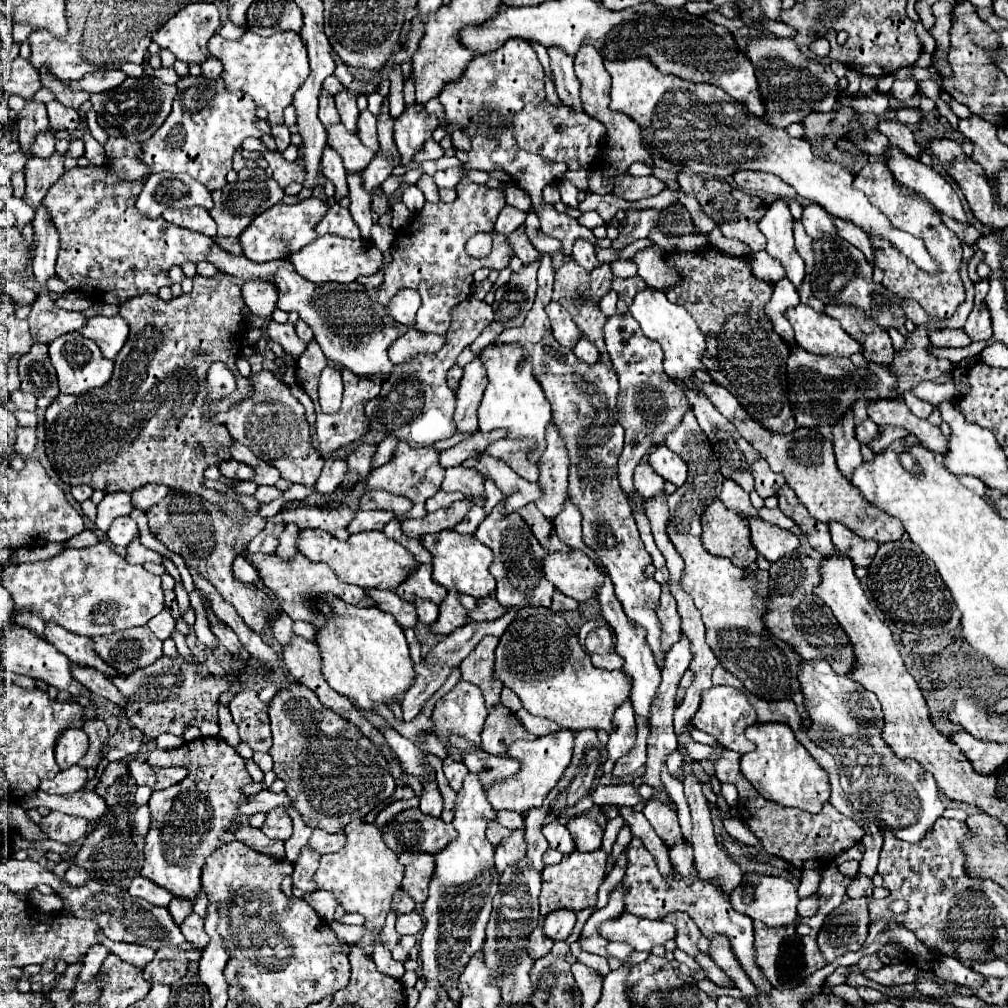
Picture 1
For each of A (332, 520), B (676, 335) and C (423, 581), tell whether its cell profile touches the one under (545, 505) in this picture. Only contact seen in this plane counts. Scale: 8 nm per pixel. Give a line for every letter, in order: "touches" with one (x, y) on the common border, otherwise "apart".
A: apart
B: apart
C: apart

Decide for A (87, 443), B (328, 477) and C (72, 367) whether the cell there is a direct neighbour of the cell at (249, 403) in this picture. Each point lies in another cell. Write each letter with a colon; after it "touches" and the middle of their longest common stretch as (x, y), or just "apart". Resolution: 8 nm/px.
A: touches (239, 400)
B: touches (321, 471)
C: apart

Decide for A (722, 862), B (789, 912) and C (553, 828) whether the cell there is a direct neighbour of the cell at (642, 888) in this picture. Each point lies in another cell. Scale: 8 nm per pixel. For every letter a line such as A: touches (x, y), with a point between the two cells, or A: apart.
A: touches (710, 880)
B: touches (738, 910)
C: apart

